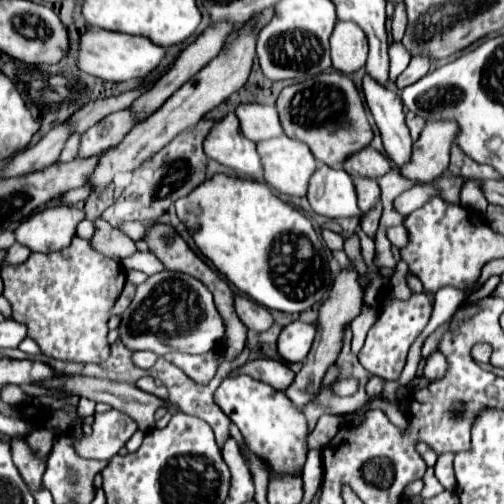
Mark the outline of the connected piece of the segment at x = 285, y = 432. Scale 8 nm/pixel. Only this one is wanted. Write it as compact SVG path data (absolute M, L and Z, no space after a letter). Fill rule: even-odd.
M240 374L228 376L214 392L214 402L220 410L238 426L248 448L258 454L272 470L272 474L300 474L306 460L306 418L284 392L270 388L268 384Z

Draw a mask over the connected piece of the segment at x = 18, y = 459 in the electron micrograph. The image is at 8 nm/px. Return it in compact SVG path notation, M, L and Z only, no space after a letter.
M16 436L12 440L12 458L14 458L14 464L16 468L20 470L22 478L26 480L26 484L32 488L32 490L38 490L42 486L42 474L44 474L44 468L46 468L46 462L44 460L38 460L26 446L24 438L22 436Z

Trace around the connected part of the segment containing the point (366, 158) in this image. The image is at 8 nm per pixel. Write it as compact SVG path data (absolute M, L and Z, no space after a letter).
M368 146L368 148L362 148L360 152L356 152L354 156L350 156L344 164L344 170L352 178L360 178L360 176L366 178L368 176L368 178L378 180L392 170L392 164L384 154L380 154L372 146Z

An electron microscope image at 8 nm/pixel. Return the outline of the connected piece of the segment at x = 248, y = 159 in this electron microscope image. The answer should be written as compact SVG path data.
M232 112L210 130L204 142L204 152L212 160L228 166L238 176L256 178L262 174L256 144L242 136L240 122Z

